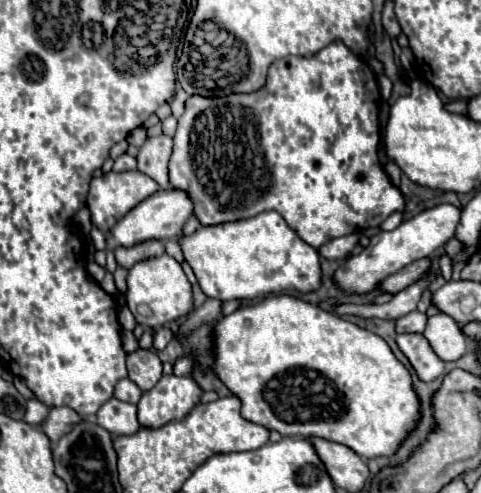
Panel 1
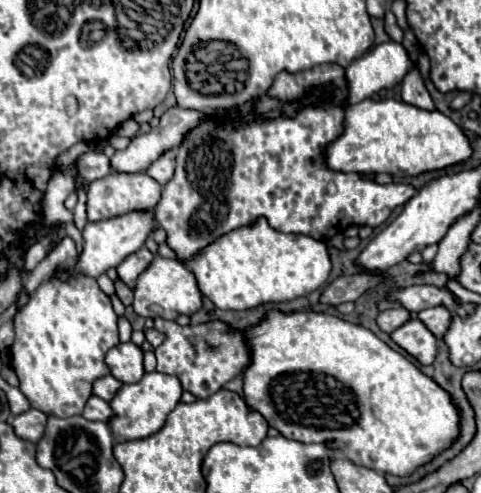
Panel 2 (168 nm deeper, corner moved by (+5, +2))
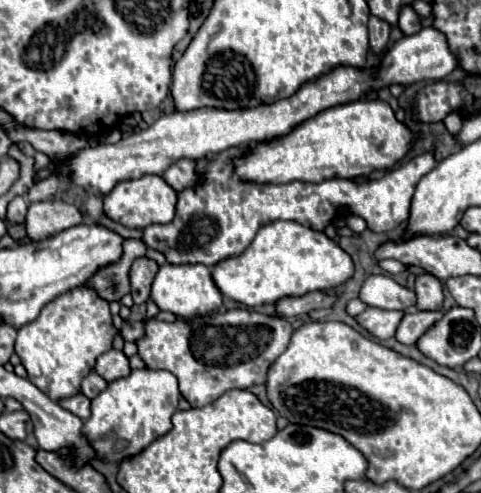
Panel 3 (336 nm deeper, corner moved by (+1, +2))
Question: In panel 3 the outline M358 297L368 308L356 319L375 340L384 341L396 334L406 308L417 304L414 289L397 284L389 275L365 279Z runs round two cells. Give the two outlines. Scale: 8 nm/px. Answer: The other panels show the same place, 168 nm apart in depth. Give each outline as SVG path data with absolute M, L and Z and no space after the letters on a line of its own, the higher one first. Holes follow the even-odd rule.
M373 275L365 279L358 297L368 307L403 311L417 304L414 289L397 284L389 275Z
M368 307L362 314L357 315L356 319L358 325L371 333L375 340L384 341L396 334L403 316L403 311Z

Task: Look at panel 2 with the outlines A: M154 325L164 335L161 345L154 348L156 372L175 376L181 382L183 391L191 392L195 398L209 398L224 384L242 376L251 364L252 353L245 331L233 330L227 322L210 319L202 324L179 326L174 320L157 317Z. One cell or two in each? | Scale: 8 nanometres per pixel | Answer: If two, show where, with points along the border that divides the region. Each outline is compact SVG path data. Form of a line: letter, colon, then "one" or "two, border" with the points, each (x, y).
A: one

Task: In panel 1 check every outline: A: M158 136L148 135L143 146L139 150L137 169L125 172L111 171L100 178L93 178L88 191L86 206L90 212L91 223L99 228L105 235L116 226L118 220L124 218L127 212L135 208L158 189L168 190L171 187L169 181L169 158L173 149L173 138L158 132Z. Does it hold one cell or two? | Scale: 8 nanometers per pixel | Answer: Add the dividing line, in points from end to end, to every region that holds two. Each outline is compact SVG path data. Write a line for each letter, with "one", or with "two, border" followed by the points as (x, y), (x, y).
A: two, border (136, 169), (148, 175), (160, 188)

